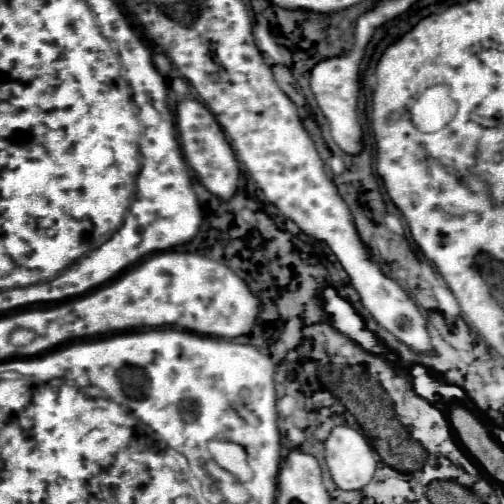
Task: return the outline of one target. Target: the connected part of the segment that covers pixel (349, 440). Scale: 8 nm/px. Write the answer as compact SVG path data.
M338 425L332 429L330 437L326 439L326 465L332 473L334 483L340 489L346 491L364 489L376 471L376 451L358 429L352 429L348 425Z

